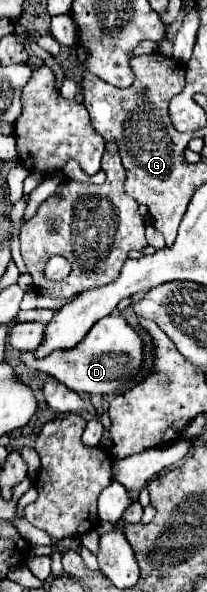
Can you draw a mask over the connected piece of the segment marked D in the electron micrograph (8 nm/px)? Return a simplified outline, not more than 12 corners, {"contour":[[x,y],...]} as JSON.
{"contour":[[104,317],[32,369],[76,393],[114,395],[144,367],[144,341]]}

